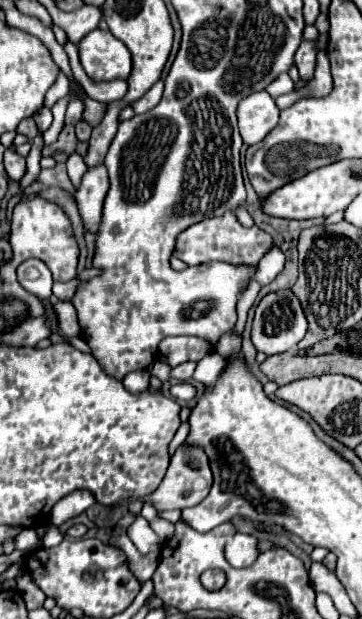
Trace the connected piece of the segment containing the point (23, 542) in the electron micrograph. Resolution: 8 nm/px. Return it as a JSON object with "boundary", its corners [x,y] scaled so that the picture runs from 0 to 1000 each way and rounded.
{"boundary":[[[61,856],[50,866],[44,866],[44,882],[50,882],[50,889],[77,889],[77,885],[88,885],[88,882],[99,882],[110,876],[110,869],[105,869],[105,863],[94,859],[94,856]]]}

